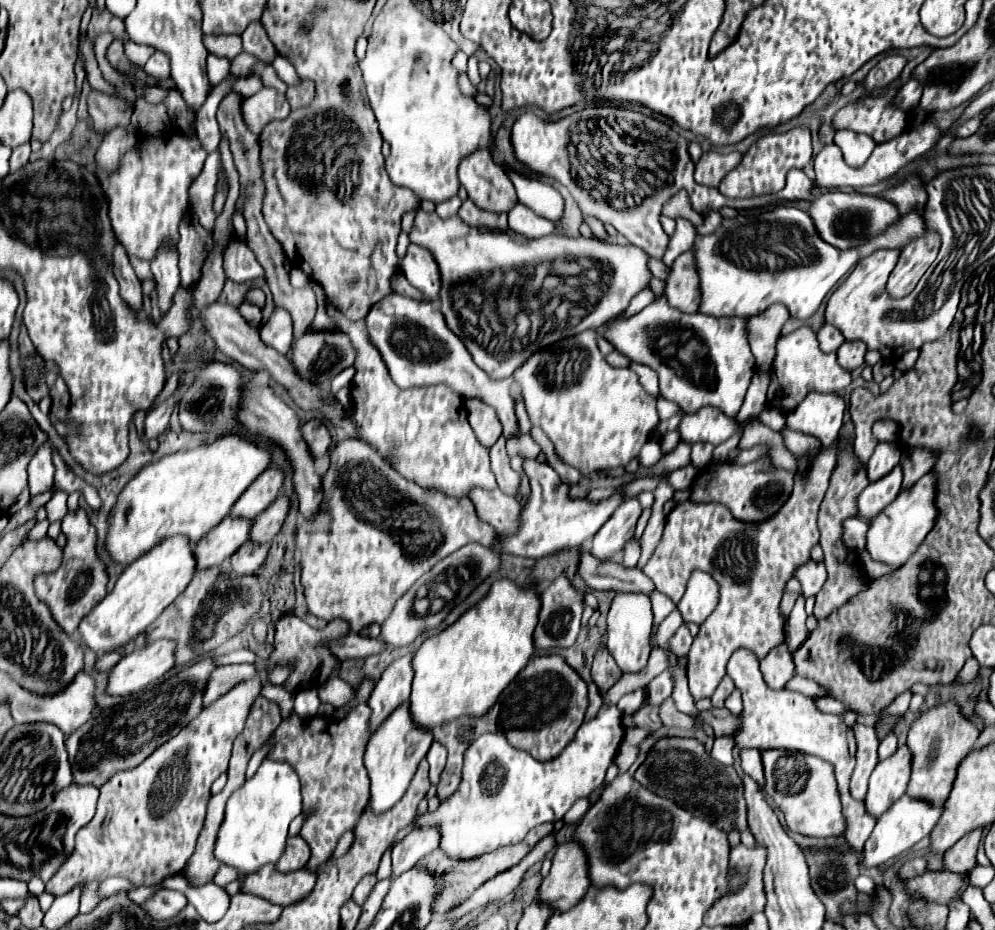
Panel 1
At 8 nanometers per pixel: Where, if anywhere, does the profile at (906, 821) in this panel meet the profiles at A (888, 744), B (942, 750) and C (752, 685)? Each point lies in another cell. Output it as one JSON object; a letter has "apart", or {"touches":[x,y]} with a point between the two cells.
{"A":"apart","B":{"touches":[923,799]},"C":{"touches":[869,835]}}

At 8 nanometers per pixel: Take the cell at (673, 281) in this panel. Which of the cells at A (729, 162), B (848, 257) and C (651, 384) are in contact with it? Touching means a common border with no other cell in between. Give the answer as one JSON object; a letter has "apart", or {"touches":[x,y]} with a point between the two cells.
{"A":"apart","B":{"touches":[698,279]},"C":"apart"}

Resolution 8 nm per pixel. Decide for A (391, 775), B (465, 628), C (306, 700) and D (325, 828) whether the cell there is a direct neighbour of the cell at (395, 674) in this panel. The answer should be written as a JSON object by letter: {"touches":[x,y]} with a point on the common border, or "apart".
{"A":{"touches":[388,714]},"B":{"touches":[413,675]},"C":"apart","D":{"touches":[370,715]}}

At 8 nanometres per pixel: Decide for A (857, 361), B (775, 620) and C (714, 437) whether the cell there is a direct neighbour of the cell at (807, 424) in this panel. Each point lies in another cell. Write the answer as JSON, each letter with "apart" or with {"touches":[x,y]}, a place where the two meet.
{"A":"apart","B":{"touches":[832,442]},"C":"apart"}

